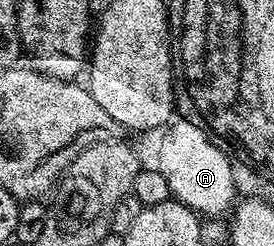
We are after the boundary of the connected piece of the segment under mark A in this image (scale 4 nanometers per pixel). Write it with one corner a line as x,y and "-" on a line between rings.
180,118
169,123
160,136
155,165
162,176
166,176
172,198
200,216
220,216
223,210
230,209
232,201
238,198
238,191
229,160
206,134
197,125

